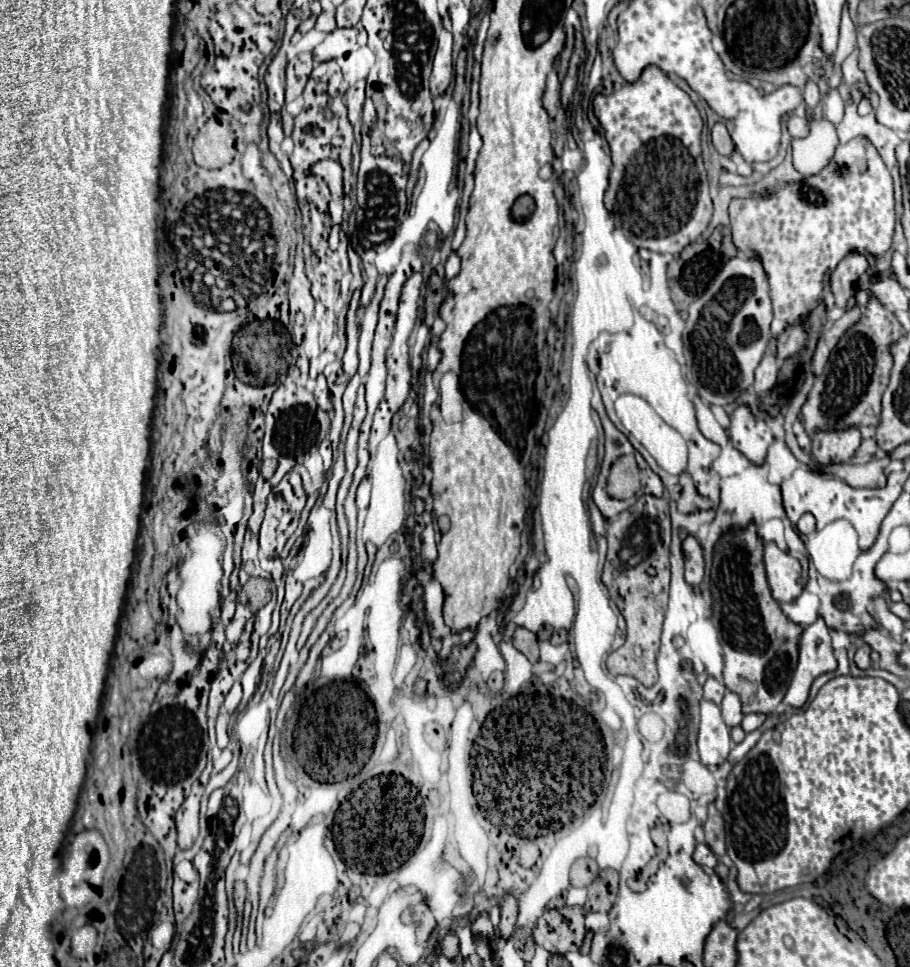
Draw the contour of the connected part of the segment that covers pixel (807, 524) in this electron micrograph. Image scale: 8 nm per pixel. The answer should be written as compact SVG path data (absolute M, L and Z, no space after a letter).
M810 513L802 515L800 521L796 523L796 529L798 529L798 533L802 533L802 535L810 535L810 533L816 529L816 521L814 521L814 517L812 517Z

